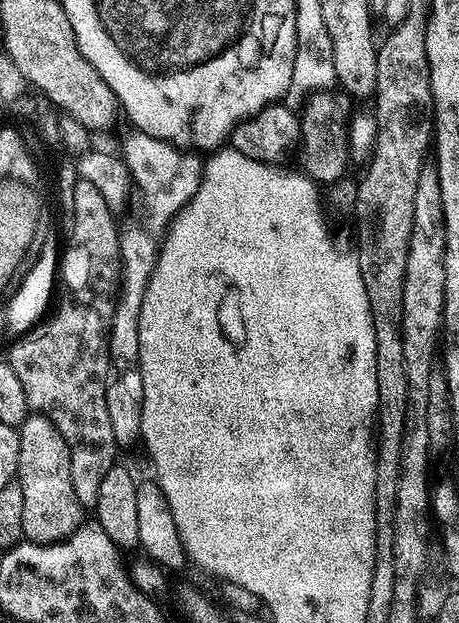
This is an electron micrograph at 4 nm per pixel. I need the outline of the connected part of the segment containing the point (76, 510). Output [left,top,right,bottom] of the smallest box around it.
[16,414,84,544]

